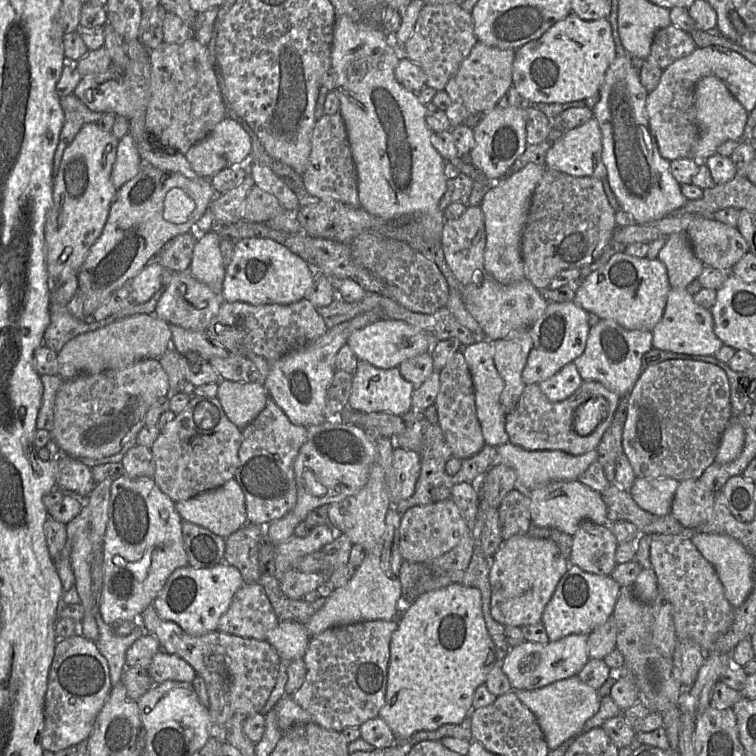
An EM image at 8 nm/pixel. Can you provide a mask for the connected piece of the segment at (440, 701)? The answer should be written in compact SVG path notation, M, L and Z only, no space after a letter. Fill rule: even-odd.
M450 584L448 586L427 592L417 597L408 607L406 612L400 616L400 622L392 633L389 647L389 662L387 670L387 683L385 703L379 712L381 717L389 726L397 740L407 740L413 734L422 730L435 730L444 724L460 724L469 716L472 708L472 701L475 690L485 684L486 678L493 667L499 663L495 645L488 633L485 619L482 612L482 597L477 588Z

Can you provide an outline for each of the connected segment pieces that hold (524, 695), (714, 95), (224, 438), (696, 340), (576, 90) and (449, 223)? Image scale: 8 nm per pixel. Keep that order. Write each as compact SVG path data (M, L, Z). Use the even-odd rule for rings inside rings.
M577 675L535 690L516 690L515 694L521 703L535 715L550 751L580 734L585 723L598 712L601 701L597 690L583 683Z
M716 76L702 78L695 89L696 120L698 140L691 157L697 162L705 162L717 153L718 147L727 140L741 141L748 119L748 112L730 93L726 85Z
M194 395L184 410L160 430L151 447L155 461L153 478L174 502L215 489L234 478L241 441L242 429L229 420L216 396Z
M671 289L668 294L662 319L654 327L654 348L691 355L714 355L724 344L714 333L714 321L710 310L694 301L686 289Z
M571 13L552 25L540 38L516 50L513 86L528 105L585 100L599 94L606 71L616 56L609 19L587 21Z
M467 206L457 219L446 220L442 233L444 257L460 285L481 284L484 277L486 232L481 206Z

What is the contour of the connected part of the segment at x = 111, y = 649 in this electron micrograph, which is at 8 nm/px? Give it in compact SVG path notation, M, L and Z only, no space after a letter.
M100 606L95 614L99 636L95 641L100 653L106 658L110 671L112 687L121 682L122 674L126 666L126 652L130 646L141 636L145 630L142 626L136 628L127 636L117 636L110 625L107 625L101 616Z

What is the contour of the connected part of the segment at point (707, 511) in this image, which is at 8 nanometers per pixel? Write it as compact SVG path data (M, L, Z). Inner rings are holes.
M699 479L679 482L670 513L686 528L706 522L713 512L715 492Z

